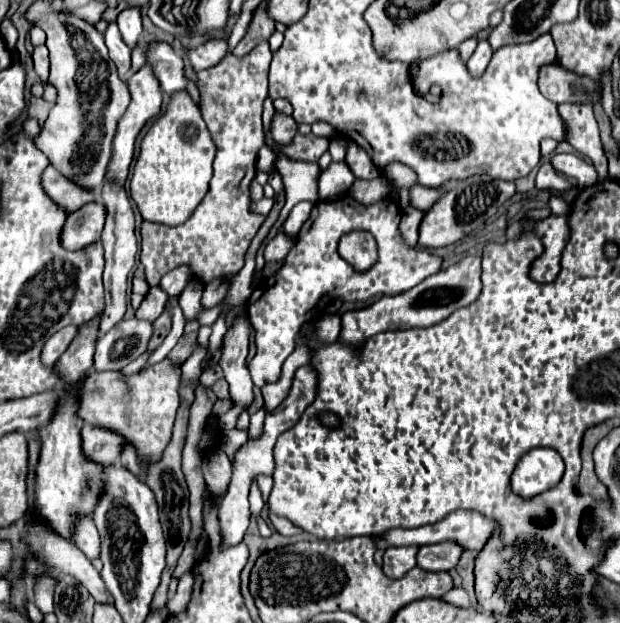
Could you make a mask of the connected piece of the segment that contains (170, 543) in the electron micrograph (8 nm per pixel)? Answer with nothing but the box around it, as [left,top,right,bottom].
[146,403,192,607]

